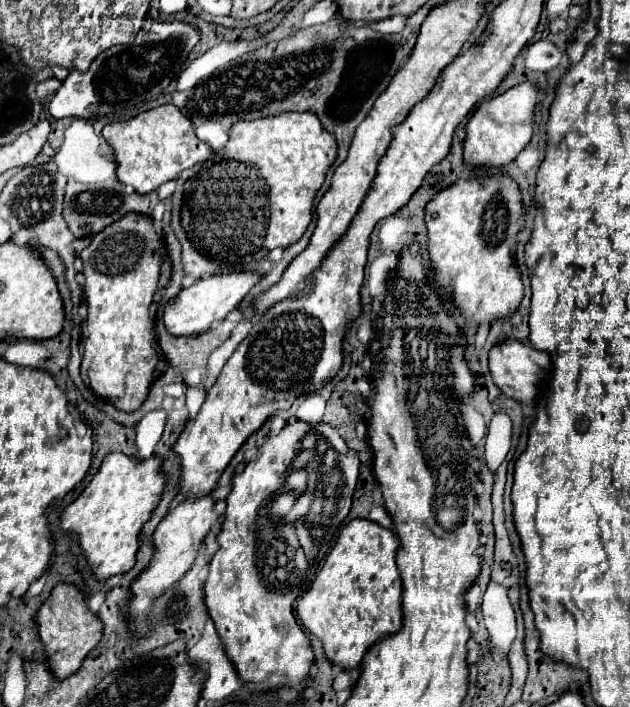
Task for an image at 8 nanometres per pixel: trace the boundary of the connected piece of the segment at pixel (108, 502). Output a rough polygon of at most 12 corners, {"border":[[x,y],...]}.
{"border":[[109,453],[63,511],[99,579],[135,565],[163,459]]}

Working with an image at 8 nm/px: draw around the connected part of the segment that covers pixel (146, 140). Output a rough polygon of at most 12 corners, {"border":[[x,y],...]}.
{"border":[[175,105],[109,123],[119,181],[143,195],[207,161]]}

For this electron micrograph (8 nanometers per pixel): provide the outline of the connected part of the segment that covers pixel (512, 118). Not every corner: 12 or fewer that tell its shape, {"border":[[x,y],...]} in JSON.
{"border":[[531,81],[483,101],[467,123],[465,165],[503,167],[529,145]]}

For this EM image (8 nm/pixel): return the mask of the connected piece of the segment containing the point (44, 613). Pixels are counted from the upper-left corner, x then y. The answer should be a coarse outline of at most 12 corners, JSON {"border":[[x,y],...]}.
{"border":[[59,583],[39,609],[39,635],[57,679],[101,639],[85,593]]}

